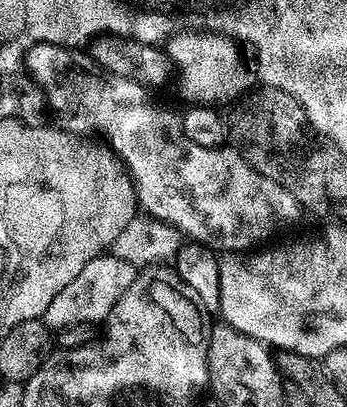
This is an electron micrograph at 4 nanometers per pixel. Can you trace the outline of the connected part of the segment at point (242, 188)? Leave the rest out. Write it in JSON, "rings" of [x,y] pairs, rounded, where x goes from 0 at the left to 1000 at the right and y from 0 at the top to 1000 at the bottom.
{"rings":[[[112,103],[110,111],[89,113],[72,130],[63,145],[63,162],[75,174],[78,189],[89,192],[115,214],[115,221],[127,229],[130,253],[147,268],[153,260],[161,270],[196,270],[199,285],[207,287],[207,310],[202,307],[205,327],[222,334],[242,334],[262,329],[259,324],[271,319],[291,319],[294,327],[311,329],[314,342],[308,339],[308,346],[354,393],[369,423],[380,430],[383,447],[392,450],[392,491],[401,514],[418,528],[458,538],[461,545],[490,548],[507,565],[516,565],[527,577],[550,587],[550,592],[585,595],[588,602],[611,607],[625,619],[715,619],[729,609],[746,607],[752,600],[769,597],[775,592],[769,585],[793,570],[795,553],[816,536],[853,536],[862,526],[870,526],[870,511],[847,491],[847,482],[836,482],[836,472],[824,472],[824,462],[813,462],[807,452],[790,452],[790,442],[778,442],[767,432],[732,423],[732,413],[720,413],[720,403],[709,403],[709,393],[697,393],[697,383],[683,369],[666,364],[608,369],[605,364],[582,364],[571,354],[559,354],[536,337],[527,314],[519,310],[522,283],[516,278],[504,280],[496,270],[470,270],[467,263],[447,260],[438,251],[424,251],[415,243],[415,231],[421,231],[418,214],[401,211],[392,201],[378,201],[369,192],[340,192],[291,177],[262,133],[251,128],[210,130],[190,113],[159,113],[141,103]]]}

